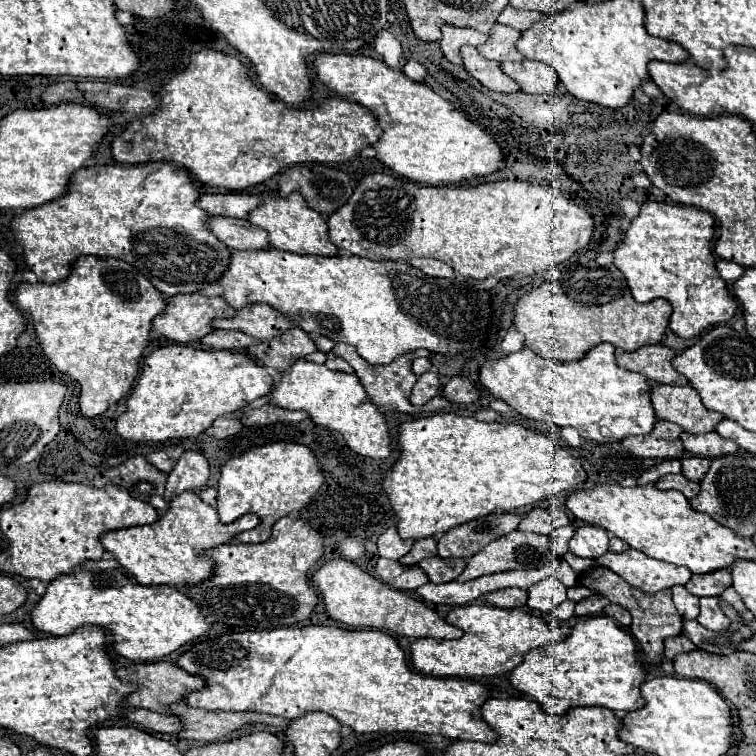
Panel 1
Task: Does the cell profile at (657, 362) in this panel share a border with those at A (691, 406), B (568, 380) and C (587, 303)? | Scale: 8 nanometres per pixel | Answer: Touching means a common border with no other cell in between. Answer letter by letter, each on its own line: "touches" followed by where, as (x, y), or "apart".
A: touches (669, 384)
B: touches (630, 370)
C: touches (638, 348)

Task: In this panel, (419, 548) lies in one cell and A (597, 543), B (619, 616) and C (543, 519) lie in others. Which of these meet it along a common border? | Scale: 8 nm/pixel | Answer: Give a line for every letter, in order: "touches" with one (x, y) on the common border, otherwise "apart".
A: apart
B: apart
C: apart

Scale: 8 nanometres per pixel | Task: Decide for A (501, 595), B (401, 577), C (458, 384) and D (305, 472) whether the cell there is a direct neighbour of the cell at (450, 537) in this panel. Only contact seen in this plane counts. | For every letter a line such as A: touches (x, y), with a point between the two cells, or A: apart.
A: apart
B: apart
C: apart
D: apart

